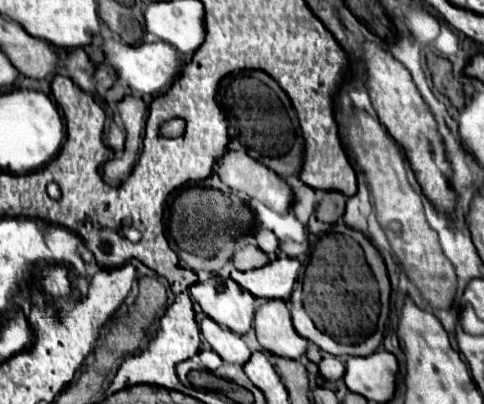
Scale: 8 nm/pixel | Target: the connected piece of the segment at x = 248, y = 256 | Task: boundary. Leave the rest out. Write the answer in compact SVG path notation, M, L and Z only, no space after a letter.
M247 234L235 242L235 252L231 256L231 264L237 270L251 270L251 268L259 268L259 266L267 264L267 256L265 256L265 252L259 250L253 236Z

